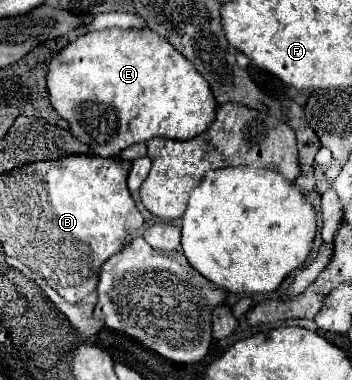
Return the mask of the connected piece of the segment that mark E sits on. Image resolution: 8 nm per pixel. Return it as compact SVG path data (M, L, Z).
M105 28L87 32L73 38L51 62L47 64L47 92L53 110L69 122L71 134L87 144L95 156L115 158L121 150L137 142L147 142L155 136L173 140L191 140L209 128L215 120L217 102L209 84L195 72L195 66L183 58L177 48L171 48L157 32L149 28Z

